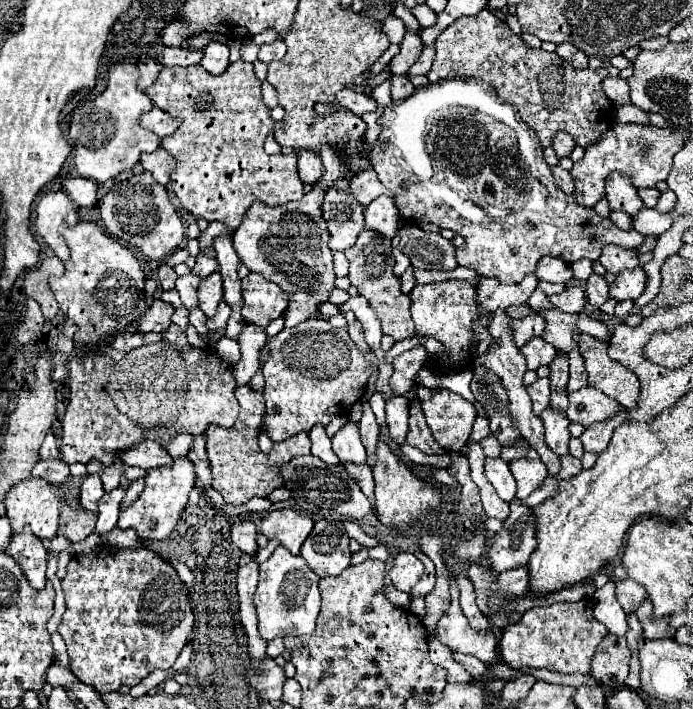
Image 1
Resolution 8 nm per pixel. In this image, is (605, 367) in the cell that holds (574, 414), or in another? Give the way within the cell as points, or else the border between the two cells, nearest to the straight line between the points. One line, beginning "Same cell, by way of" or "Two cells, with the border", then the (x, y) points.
Two cells, with the border (589, 384), (603, 391), (608, 397), (615, 399), (622, 405), (623, 410)

